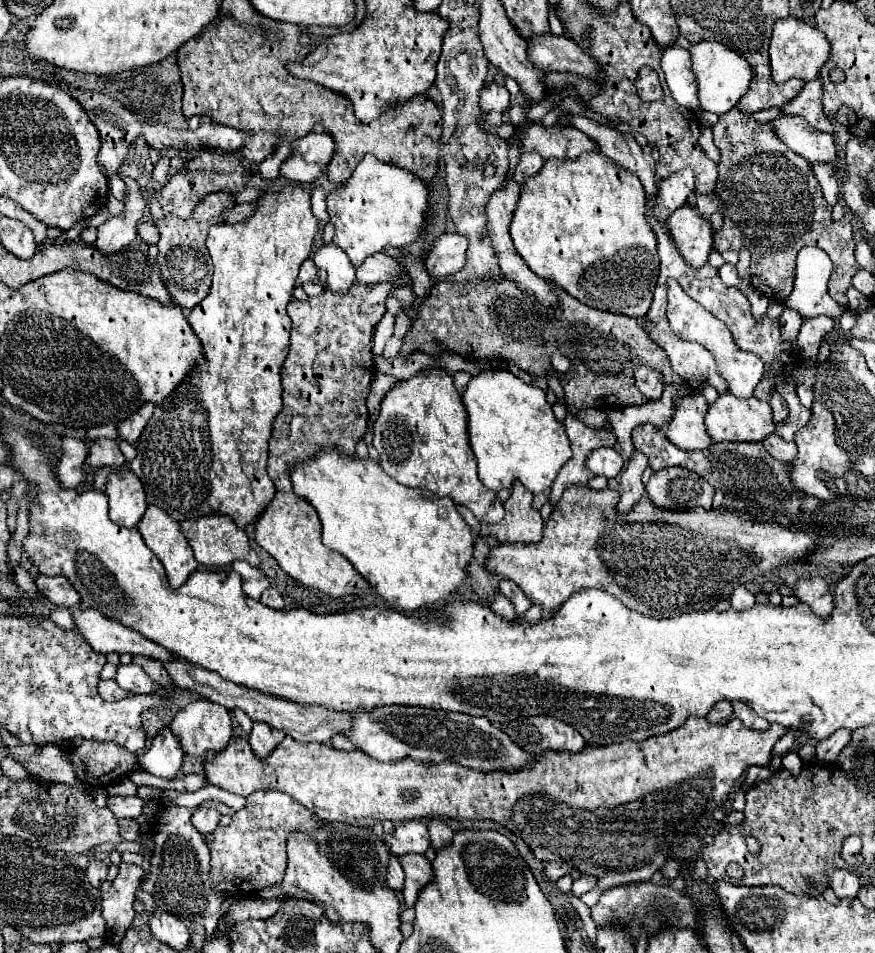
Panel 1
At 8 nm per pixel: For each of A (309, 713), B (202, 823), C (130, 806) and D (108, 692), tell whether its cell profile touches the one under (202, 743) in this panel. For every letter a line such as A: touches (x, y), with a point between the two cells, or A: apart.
A: touches (218, 703)
B: apart
C: apart
D: apart

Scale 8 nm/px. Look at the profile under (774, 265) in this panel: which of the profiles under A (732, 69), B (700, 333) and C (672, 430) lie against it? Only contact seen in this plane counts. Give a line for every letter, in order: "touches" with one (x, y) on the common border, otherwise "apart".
A: touches (728, 110)
B: apart
C: apart

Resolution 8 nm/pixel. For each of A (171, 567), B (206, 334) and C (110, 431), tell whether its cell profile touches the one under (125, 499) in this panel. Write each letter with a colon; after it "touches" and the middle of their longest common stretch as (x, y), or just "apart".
A: touches (142, 516)
B: touches (139, 480)
C: apart

